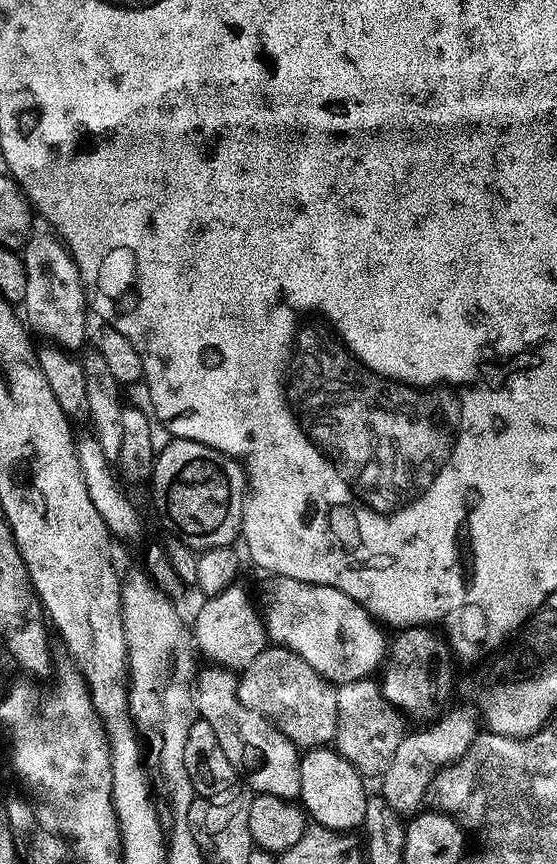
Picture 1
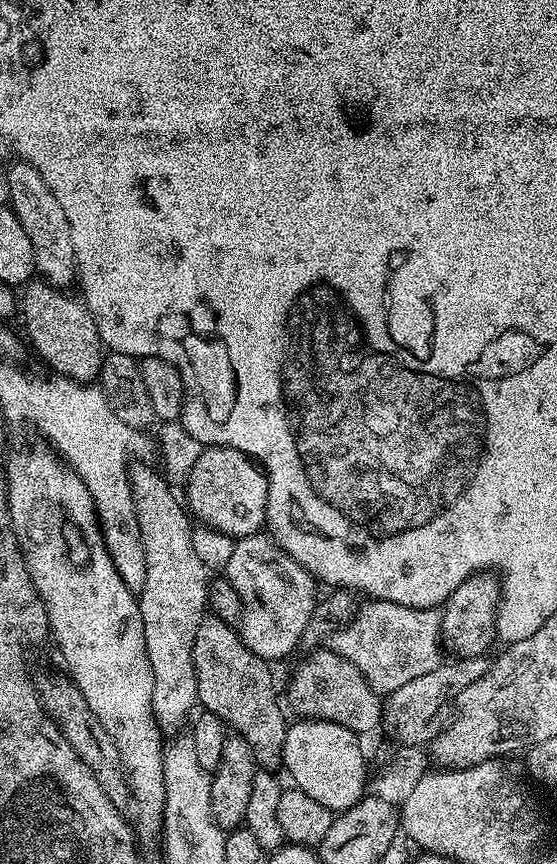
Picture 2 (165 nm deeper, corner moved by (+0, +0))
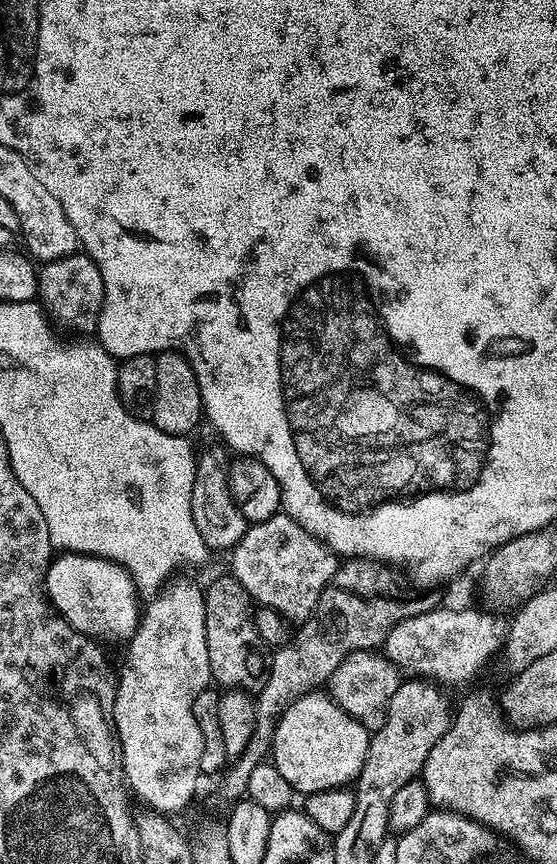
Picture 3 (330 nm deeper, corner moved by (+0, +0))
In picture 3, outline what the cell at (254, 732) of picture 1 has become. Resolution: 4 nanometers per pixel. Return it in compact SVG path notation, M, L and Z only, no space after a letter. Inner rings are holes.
M231 574L210 581L208 588L203 589L203 594L206 610L206 650L210 654L213 681L224 690L253 694L259 692L268 677L270 656L256 629L252 597Z

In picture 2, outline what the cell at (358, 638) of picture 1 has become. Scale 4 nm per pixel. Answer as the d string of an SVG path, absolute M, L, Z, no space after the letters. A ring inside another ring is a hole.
M373 599L364 603L357 607L351 620L331 629L326 648L346 658L346 662L354 662L375 692L387 694L398 690L398 686L430 674L442 663L440 614L436 608L411 608Z

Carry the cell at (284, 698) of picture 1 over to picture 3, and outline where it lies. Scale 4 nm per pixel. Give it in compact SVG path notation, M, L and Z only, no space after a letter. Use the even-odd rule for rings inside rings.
M369 650L347 656L342 666L334 670L326 688L332 699L338 702L338 706L342 706L342 710L346 710L350 718L357 720L371 734L379 730L386 722L390 698L394 698L394 690L398 690L401 679L400 669L394 662L388 660L387 655L376 650Z

